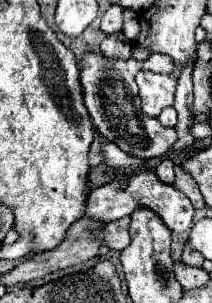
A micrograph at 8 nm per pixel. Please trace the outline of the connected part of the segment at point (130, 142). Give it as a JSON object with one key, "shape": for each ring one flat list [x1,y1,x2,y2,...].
{"shape":[[87,51,81,59,81,87,85,107,89,109,89,115,99,135,107,137,111,143,119,145,121,151,127,151,129,155,135,155,139,159,161,157,163,153,167,153,169,147,173,147,176,142,176,130,163,127,155,117,143,115,135,75,141,69,155,73,171,73,173,67,175,65,171,63,171,59,159,53,153,53,147,61,135,61,135,59,111,59,99,51]]}

